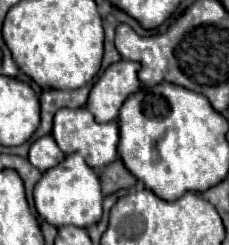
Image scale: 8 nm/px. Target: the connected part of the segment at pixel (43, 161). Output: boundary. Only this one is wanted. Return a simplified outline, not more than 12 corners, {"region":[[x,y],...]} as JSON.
{"region":[[53,136],[31,144],[29,162],[41,172],[55,168],[65,154]]}

